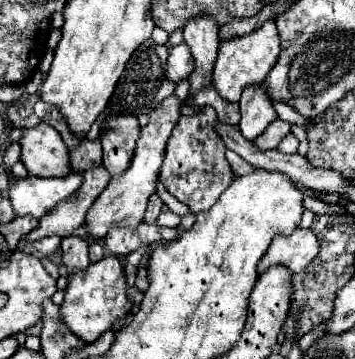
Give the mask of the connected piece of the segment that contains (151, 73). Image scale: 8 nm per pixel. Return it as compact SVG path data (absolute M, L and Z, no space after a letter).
M152 39L144 41L132 53L132 57L130 57L130 61L128 61L118 85L116 85L116 91L110 97L110 103L106 107L106 115L108 117L110 115L132 115L132 117L148 115L162 99L172 95L176 89L176 83L166 77L166 57L168 57L168 51L160 51Z

